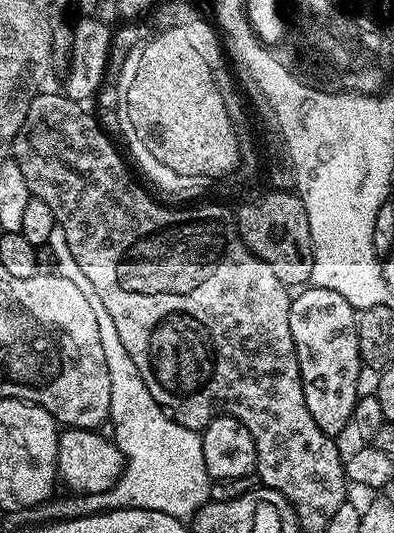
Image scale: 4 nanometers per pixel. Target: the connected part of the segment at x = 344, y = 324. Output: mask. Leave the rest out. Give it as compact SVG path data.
M303 288L291 299L289 332L293 332L293 344L309 413L321 432L339 436L343 429L351 426L351 417L361 396L359 373L365 370L363 359L359 356L357 312L349 300L345 300L345 296L329 288Z

